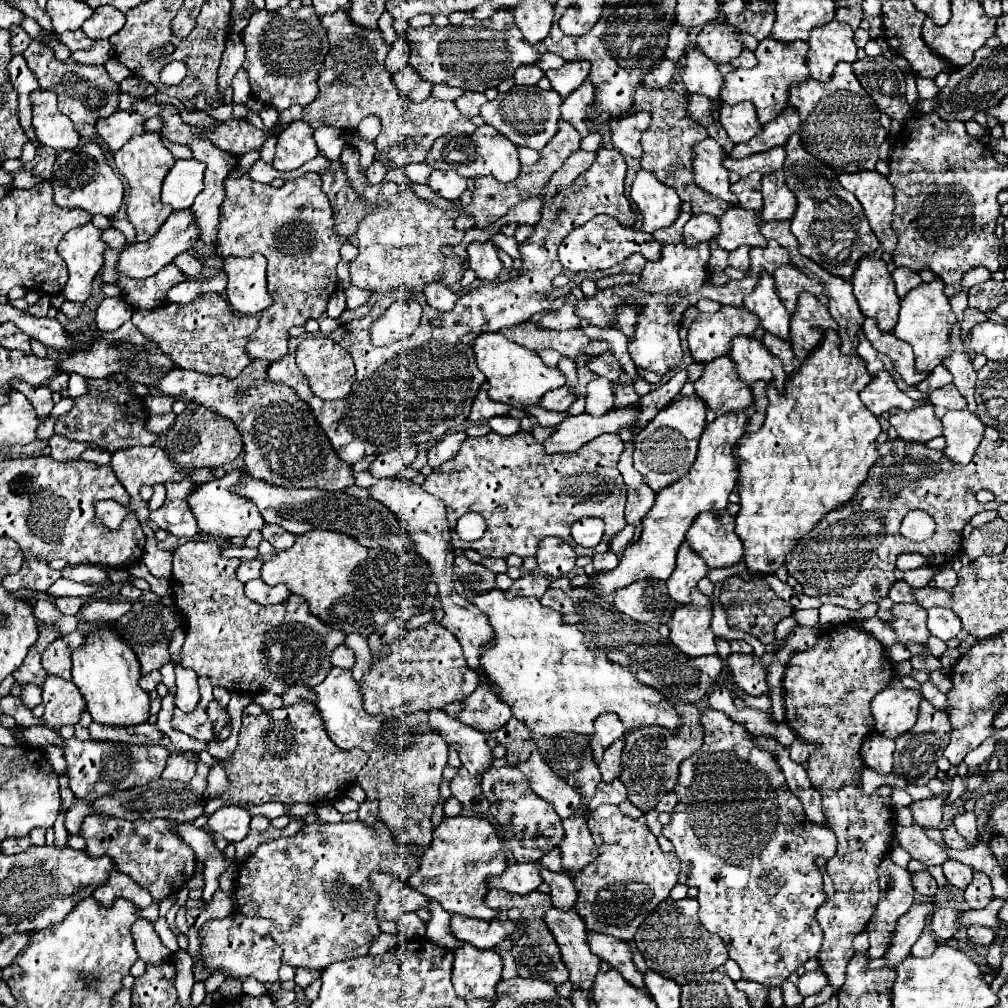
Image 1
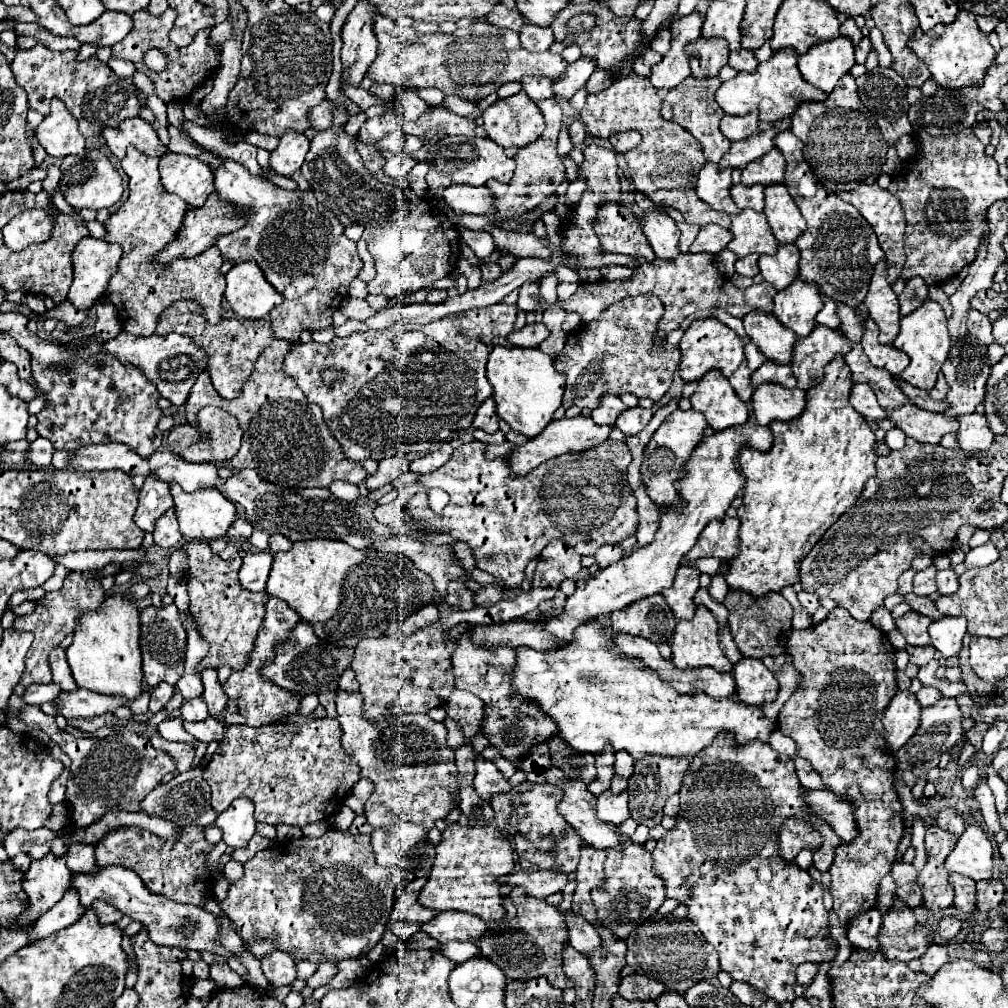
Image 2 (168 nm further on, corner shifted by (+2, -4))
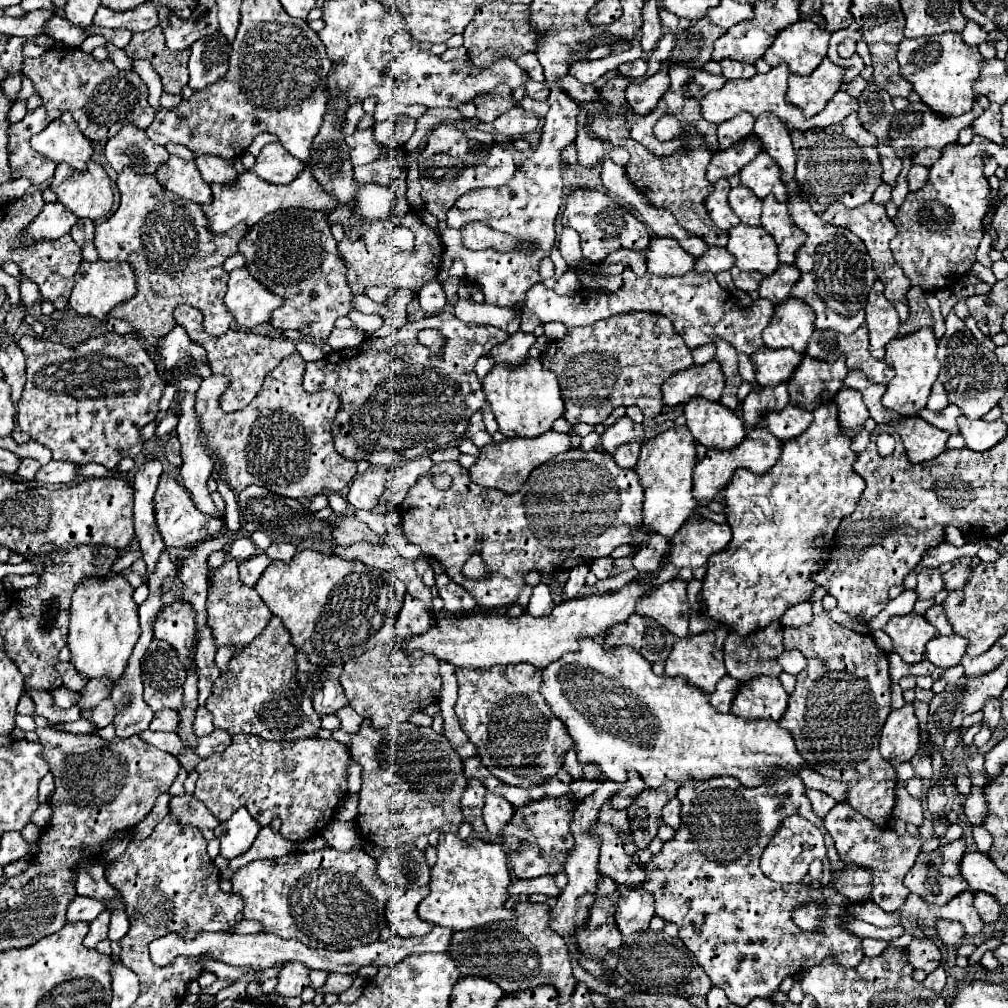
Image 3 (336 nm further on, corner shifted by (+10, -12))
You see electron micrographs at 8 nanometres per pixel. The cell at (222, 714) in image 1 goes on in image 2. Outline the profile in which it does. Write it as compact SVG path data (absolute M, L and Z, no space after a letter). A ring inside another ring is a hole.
M213 667L203 669L201 679L203 679L203 687L205 687L203 699L209 707L209 713L211 713L211 717L217 717L221 721L221 713L227 705L227 697L223 693L223 685L217 679L217 669L213 669Z

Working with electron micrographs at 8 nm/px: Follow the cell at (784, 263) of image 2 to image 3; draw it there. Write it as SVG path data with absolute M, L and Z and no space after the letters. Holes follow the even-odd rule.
M779 265L775 273L763 277L759 285L759 295L769 299L773 305L777 305L779 301L785 301L789 297L789 291L799 277L801 271L797 271L795 265Z

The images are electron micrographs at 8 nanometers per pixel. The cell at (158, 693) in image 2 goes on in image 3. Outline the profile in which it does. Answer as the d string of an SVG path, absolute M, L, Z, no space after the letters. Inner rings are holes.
M161 709L155 713L149 729L153 731L177 731L177 713L173 709Z

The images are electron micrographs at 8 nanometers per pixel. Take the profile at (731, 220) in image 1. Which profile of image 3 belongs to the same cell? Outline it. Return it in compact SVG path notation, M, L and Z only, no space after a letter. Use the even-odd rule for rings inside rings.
M745 223L729 229L727 251L735 257L735 265L741 271L759 271L769 275L777 269L777 245L763 227L751 227Z

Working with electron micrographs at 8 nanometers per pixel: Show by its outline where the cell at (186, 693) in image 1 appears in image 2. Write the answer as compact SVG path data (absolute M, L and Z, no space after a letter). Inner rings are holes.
M189 699L181 705L181 713L185 721L205 721L209 717L209 709L203 699Z

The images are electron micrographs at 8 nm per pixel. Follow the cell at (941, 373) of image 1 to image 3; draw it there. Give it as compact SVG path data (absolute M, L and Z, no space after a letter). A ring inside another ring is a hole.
M937 381L931 389L931 395L929 395L929 401L927 401L927 409L929 411L939 411L943 407L947 407L949 401L947 401L947 393L945 393L945 387Z

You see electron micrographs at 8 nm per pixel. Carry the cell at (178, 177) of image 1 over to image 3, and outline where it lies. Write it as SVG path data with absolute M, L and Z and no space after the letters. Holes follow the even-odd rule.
M171 155L165 165L157 167L155 179L171 193L197 205L207 205L211 201L211 187L205 185L201 173L197 173L195 161L183 161Z

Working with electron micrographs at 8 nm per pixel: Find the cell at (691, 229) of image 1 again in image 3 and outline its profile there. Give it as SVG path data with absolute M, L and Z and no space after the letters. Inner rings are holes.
M709 247L705 255L695 259L695 267L693 269L697 273L711 271L711 273L717 275L721 271L729 271L733 265L735 265L733 255L729 255L729 251L725 247Z

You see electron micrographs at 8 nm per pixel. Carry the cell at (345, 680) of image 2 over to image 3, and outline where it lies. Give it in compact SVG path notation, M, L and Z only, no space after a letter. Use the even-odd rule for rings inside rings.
M349 703L337 711L337 717L341 719L341 729L343 729L343 731L347 731L349 735L351 735L351 733L355 733L355 731L359 729L361 721L363 721L363 719L353 711L353 707L351 707Z

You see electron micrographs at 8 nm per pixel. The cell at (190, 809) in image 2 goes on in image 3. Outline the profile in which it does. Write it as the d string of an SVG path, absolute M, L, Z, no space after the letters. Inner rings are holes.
M193 793L171 797L169 815L177 817L181 825L193 825L197 829L215 829L219 825L219 821L209 813L209 809Z

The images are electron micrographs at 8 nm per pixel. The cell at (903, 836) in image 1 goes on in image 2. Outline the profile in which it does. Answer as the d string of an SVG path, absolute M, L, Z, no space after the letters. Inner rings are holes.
M969 825L959 837L953 853L945 861L945 869L983 881L993 877L993 845L981 827Z

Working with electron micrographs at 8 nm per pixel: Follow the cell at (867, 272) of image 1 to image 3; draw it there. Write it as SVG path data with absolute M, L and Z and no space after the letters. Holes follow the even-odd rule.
M877 279L869 299L867 299L867 315L865 323L869 329L869 351L875 359L885 357L885 345L897 337L899 329L899 315L893 305L883 295L883 283Z

